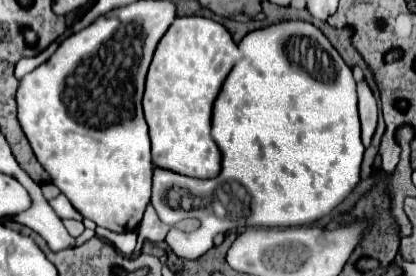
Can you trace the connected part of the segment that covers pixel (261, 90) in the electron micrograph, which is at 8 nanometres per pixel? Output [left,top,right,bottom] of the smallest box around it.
[151,21,363,259]

